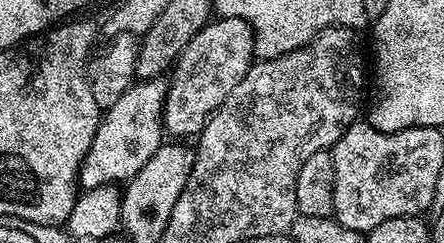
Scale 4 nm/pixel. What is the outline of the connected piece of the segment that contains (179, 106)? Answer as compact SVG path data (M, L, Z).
M219 17L208 21L175 60L163 104L164 130L175 139L191 139L202 133L208 117L225 103L233 87L245 79L255 60L255 33L245 19Z

